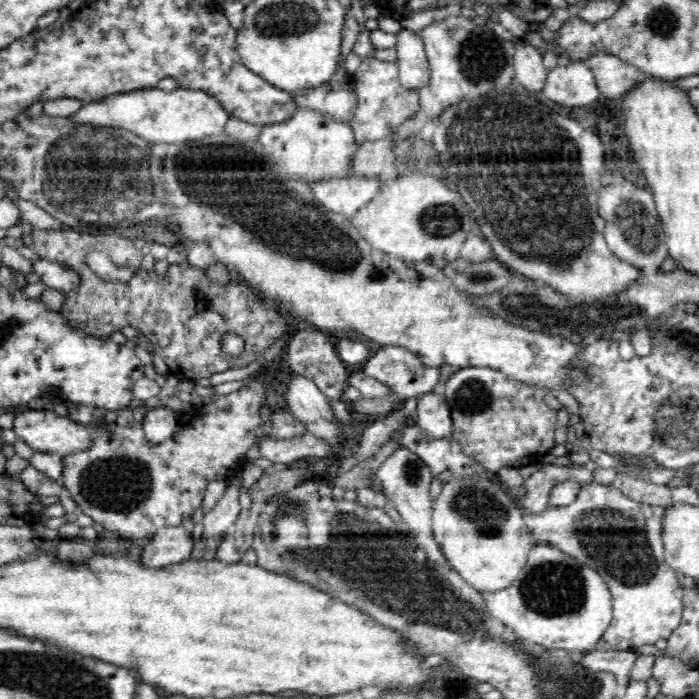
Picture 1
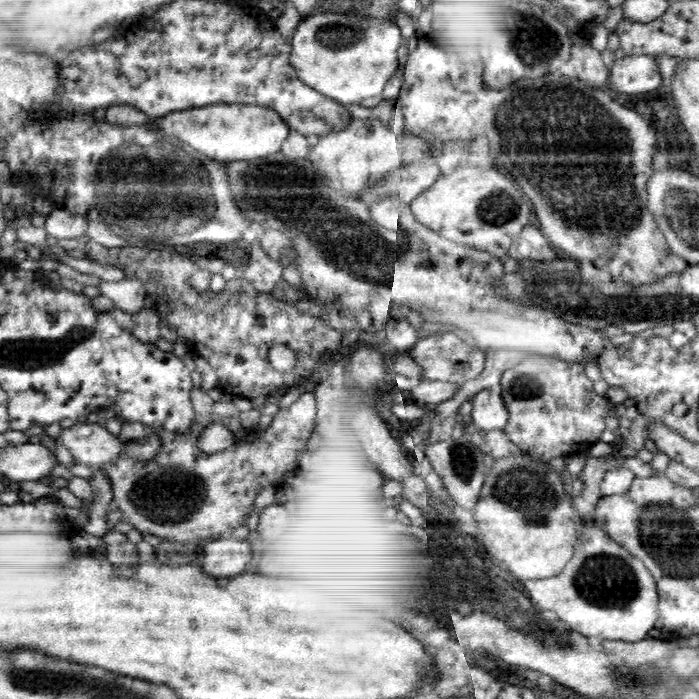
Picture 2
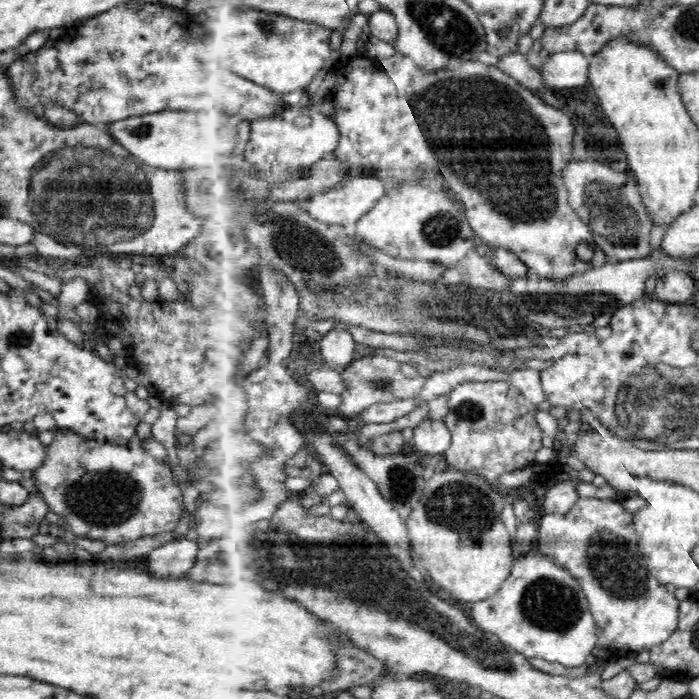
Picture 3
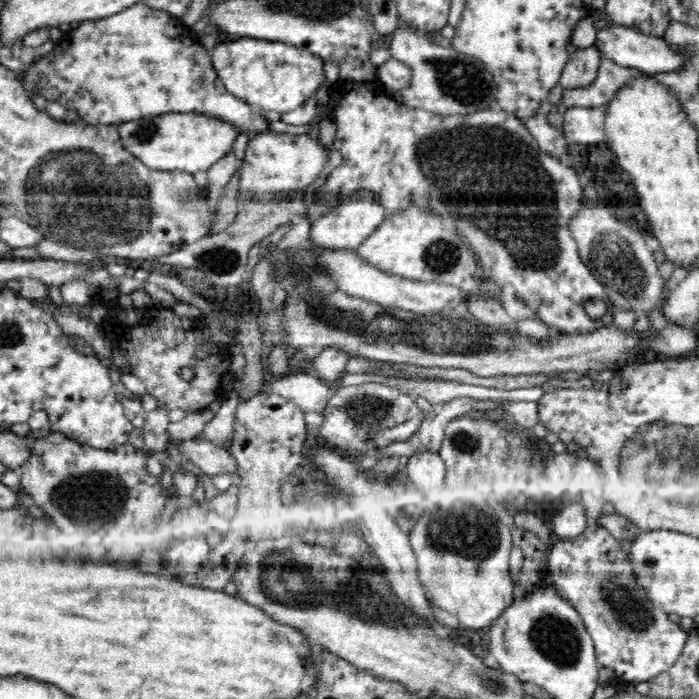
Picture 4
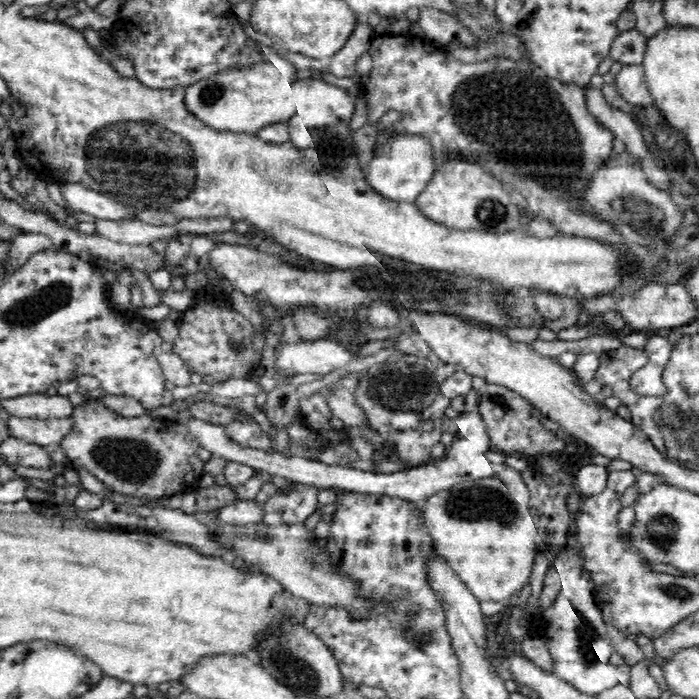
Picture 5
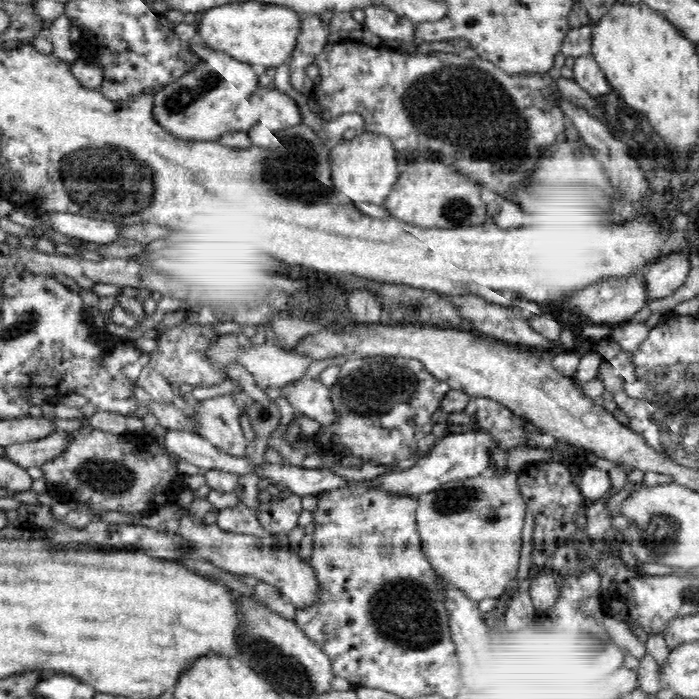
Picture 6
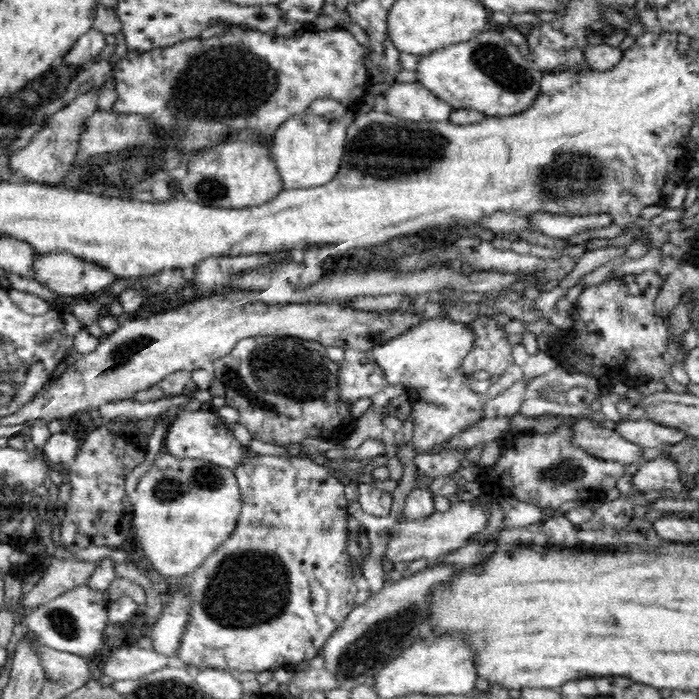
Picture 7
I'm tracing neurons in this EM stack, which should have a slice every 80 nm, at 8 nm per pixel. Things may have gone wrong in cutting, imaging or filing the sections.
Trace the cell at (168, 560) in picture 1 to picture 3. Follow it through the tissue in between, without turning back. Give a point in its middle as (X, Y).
(174, 560)

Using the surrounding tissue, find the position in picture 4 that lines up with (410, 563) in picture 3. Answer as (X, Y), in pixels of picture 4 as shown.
(414, 589)

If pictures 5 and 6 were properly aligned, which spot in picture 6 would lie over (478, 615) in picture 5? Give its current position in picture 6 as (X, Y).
(474, 610)

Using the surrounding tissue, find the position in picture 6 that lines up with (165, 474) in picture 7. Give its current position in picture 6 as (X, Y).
(492, 501)

